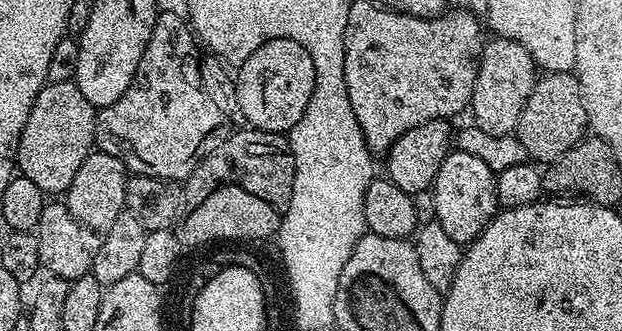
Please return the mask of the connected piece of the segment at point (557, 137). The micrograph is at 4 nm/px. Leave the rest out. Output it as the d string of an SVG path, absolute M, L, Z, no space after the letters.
M547 72L536 81L518 120L516 136L533 162L558 160L571 146L586 139L589 119L583 106L583 90L573 72Z

